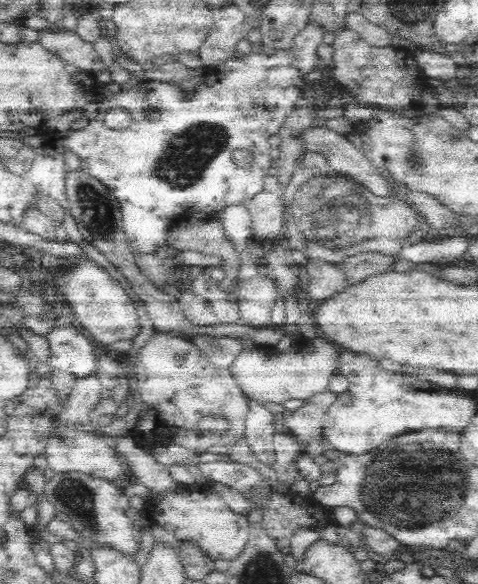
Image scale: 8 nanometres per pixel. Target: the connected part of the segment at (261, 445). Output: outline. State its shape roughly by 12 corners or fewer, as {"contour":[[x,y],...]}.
{"contour":[[249,394],[244,436],[261,460],[275,460],[278,418]]}

